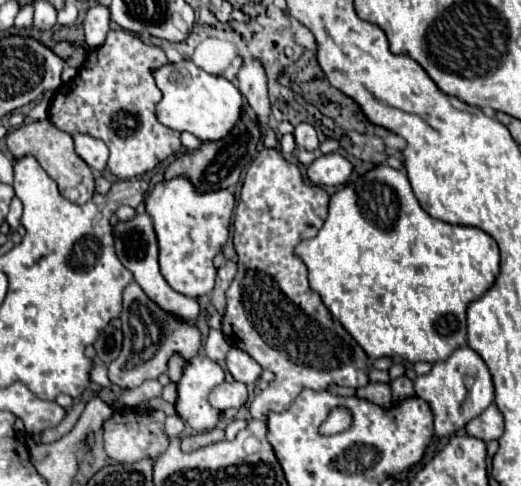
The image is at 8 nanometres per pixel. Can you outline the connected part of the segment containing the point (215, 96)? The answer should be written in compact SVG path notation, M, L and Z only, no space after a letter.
M191 60L173 62L155 70L155 82L163 92L161 102L155 106L157 120L173 130L191 132L201 142L225 138L241 118L243 96L235 84L223 76L207 74Z

